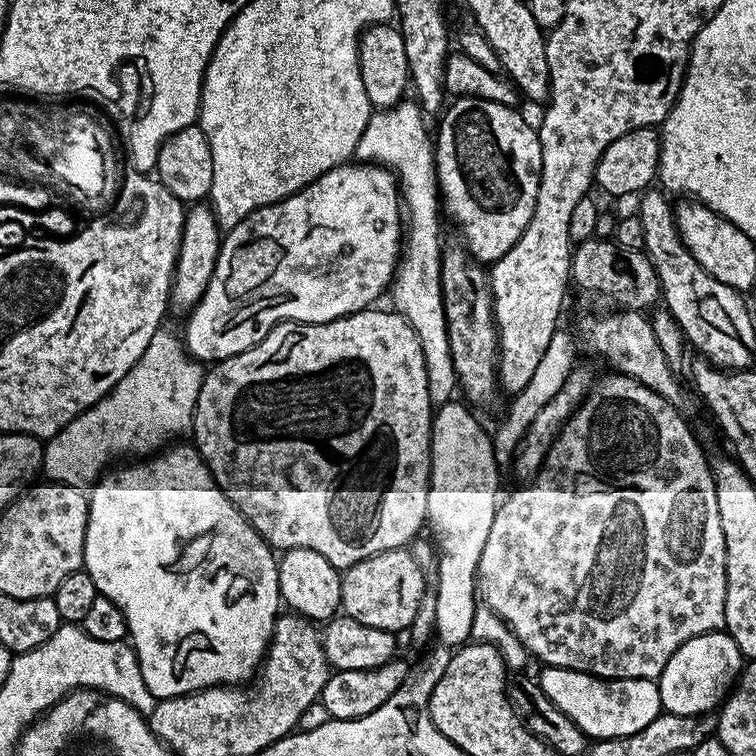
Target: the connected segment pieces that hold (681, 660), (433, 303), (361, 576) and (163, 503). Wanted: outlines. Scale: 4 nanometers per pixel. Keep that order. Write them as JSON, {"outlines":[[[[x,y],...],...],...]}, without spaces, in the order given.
{"outlines":[[[[727,631],[707,632],[688,639],[663,668],[658,681],[661,707],[670,713],[687,716],[711,713],[725,699],[743,671],[743,665],[744,657],[738,644]]],[[[405,98],[392,108],[382,108],[373,111],[372,117],[366,122],[366,130],[362,130],[362,138],[358,138],[355,159],[360,162],[378,164],[388,169],[398,181],[400,199],[403,211],[406,213],[406,239],[402,244],[402,255],[395,277],[390,285],[390,297],[395,311],[407,320],[408,325],[418,334],[418,342],[422,346],[422,354],[426,362],[426,390],[430,390],[430,402],[434,406],[449,403],[452,396],[457,395],[458,381],[454,362],[450,354],[450,338],[446,326],[444,313],[444,298],[442,296],[442,278],[440,277],[440,262],[442,247],[440,248],[440,216],[442,217],[442,201],[440,190],[436,182],[436,150],[434,136],[428,132],[426,113],[420,109],[415,99]]],[[[407,547],[386,550],[382,554],[366,558],[354,566],[343,569],[340,578],[340,606],[343,615],[362,622],[362,626],[374,626],[378,630],[403,633],[403,628],[404,631],[411,629],[414,614],[418,614],[418,606],[422,606],[422,598],[426,591],[424,579],[424,569],[418,566]]],[[[195,447],[171,448],[153,455],[151,459],[144,458],[139,462],[125,463],[128,464],[125,468],[120,468],[117,472],[109,471],[91,485],[84,547],[83,571],[88,572],[90,578],[94,578],[97,593],[110,598],[110,602],[114,602],[114,606],[122,610],[126,618],[130,643],[135,648],[140,663],[142,678],[146,686],[150,686],[150,694],[154,694],[157,700],[172,700],[176,696],[185,696],[203,688],[240,686],[248,682],[244,680],[250,679],[251,676],[253,679],[259,673],[264,657],[268,655],[268,645],[271,644],[272,636],[276,632],[276,618],[282,612],[278,586],[278,560],[273,549],[269,548],[267,542],[252,529],[246,517],[228,501],[224,491],[212,483],[208,468]]]]}

